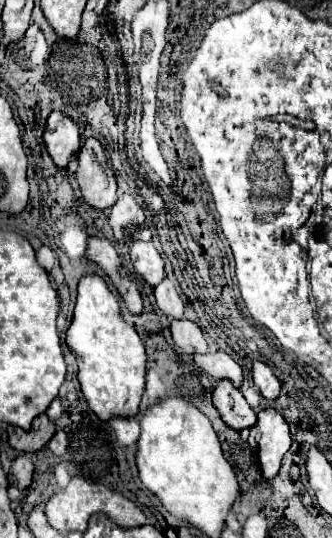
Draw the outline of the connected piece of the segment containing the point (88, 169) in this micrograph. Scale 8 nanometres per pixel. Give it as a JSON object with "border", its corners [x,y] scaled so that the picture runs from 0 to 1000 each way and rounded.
{"border":[[[262,258],[232,296],[238,310],[226,318],[226,333],[250,370],[298,392],[334,385],[352,374],[352,336],[322,307],[304,266],[292,258]]]}

